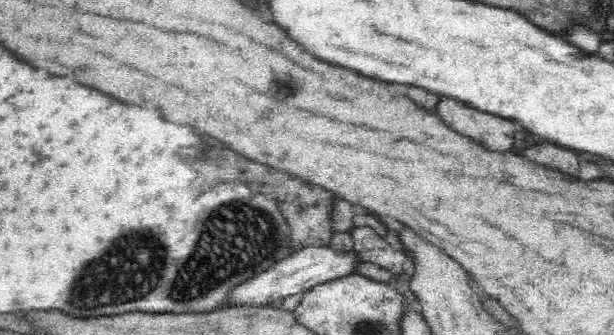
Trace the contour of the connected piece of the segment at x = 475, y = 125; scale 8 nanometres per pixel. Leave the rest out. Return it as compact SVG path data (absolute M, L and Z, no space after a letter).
M440 97L433 112L452 130L488 150L508 152L514 145L514 123L511 120L476 110L464 102Z

